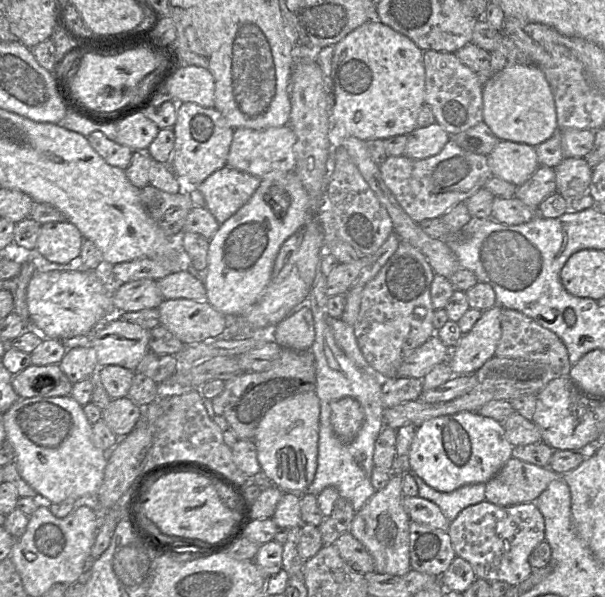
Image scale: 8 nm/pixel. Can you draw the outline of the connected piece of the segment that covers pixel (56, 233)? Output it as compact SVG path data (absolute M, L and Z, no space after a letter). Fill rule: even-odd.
M69 221L41 225L36 250L49 262L67 264L80 256L84 237Z

